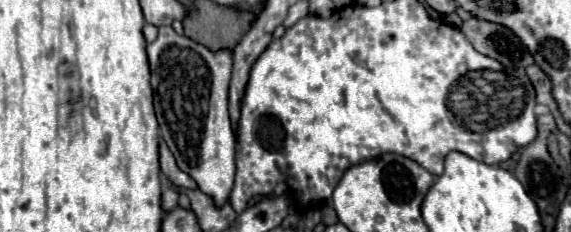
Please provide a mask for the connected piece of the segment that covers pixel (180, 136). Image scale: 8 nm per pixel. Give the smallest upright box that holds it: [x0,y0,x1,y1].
[146,25,236,207]

